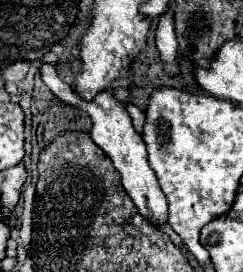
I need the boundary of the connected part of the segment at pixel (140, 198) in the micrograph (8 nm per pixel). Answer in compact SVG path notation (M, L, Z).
M43 64L41 66L41 78L45 82L45 86L61 100L61 102L69 102L79 106L81 110L85 110L91 120L93 120L93 128L91 128L91 138L95 140L95 144L107 152L107 156L113 160L113 166L117 168L117 172L121 174L121 184L125 188L125 192L129 194L129 198L133 200L133 204L139 208L139 212L151 220L153 224L161 224L167 220L167 200L157 184L157 176L151 170L149 162L147 162L147 150L145 150L145 142L141 138L141 134L133 128L131 116L125 110L123 102L119 102L111 92L99 92L95 96L95 100L85 102L79 96L71 96L71 88L69 84L65 84L59 76L53 64Z

